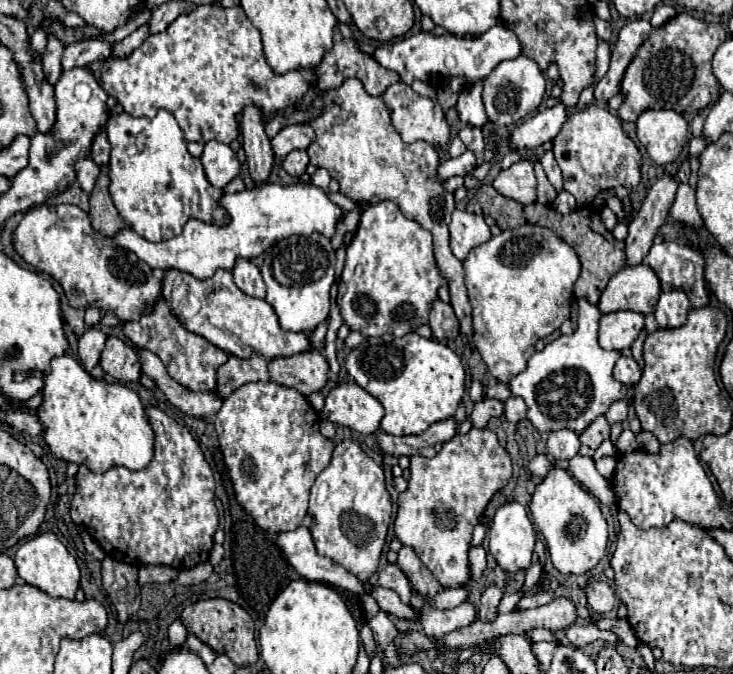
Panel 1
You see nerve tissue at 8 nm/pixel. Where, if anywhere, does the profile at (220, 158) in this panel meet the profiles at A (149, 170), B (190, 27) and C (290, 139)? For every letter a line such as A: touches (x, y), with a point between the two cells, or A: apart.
A: touches (206, 176)
B: touches (216, 141)
C: apart

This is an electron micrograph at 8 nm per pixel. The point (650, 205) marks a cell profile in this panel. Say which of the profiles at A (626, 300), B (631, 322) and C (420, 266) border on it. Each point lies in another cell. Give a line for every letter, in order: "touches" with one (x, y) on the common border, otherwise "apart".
A: touches (633, 265)
B: apart
C: apart

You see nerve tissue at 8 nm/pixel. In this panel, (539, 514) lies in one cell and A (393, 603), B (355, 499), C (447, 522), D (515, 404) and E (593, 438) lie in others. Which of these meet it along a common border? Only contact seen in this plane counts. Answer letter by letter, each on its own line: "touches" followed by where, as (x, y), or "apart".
A: apart
B: apart
C: apart
D: apart
E: apart

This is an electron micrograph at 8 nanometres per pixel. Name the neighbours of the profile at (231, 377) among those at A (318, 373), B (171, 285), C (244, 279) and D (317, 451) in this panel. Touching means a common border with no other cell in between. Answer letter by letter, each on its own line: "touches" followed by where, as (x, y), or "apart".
A: touches (268, 371)
B: touches (250, 355)
C: apart
D: touches (243, 385)

